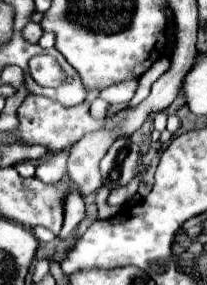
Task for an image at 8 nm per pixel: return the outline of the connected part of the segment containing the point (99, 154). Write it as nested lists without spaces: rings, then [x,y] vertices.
[[[104,128],[104,130],[92,132],[92,134],[86,134],[80,142],[76,142],[76,146],[70,148],[68,176],[80,188],[82,196],[86,196],[102,186],[98,164],[116,138],[118,138],[116,132]]]

